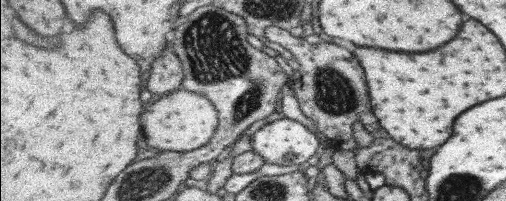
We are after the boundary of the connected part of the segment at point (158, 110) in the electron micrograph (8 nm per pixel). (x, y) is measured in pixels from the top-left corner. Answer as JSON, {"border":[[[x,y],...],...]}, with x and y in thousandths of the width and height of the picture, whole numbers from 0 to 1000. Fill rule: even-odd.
{"border":[[[352,448],[336,478],[324,478],[289,547],[289,577],[281,577],[281,627],[292,677],[292,716],[316,756],[375,756],[395,741],[419,697],[431,647],[431,617],[435,582],[423,512],[407,478],[375,448]]]}

